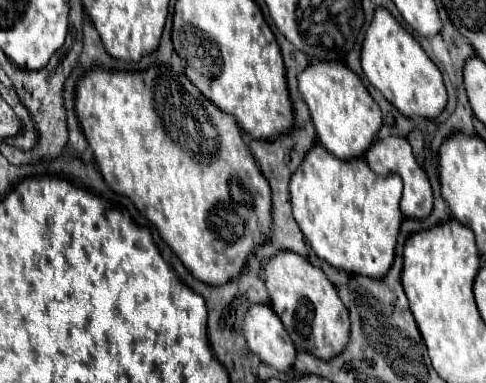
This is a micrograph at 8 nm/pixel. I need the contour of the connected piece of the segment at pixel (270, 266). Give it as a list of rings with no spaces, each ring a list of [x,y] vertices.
[[[280,251],[264,263],[266,289],[270,293],[272,309],[284,323],[298,349],[304,349],[320,359],[332,359],[344,351],[350,335],[348,309],[340,301],[334,285],[326,279],[324,271],[308,263],[302,255]]]

